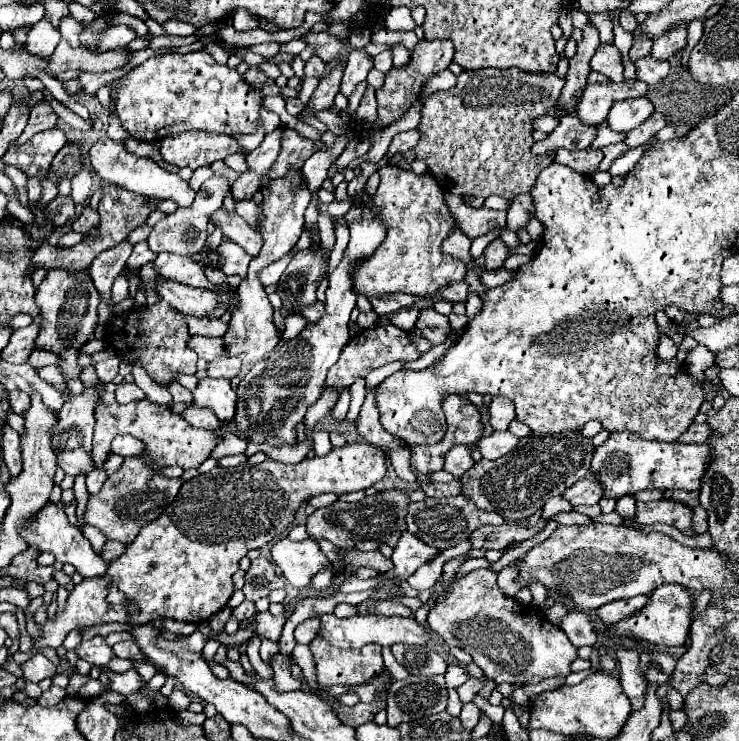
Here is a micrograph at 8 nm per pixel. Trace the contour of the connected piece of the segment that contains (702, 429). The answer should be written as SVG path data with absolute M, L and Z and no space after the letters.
M692 423L688 427L688 431L684 435L680 435L680 439L676 439L676 441L678 443L704 443L704 439L708 439L708 437L710 437L710 431L708 431L706 423L702 423L702 425Z

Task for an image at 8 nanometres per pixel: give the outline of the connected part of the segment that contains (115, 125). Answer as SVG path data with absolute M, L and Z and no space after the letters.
M110 115L110 125L108 125L108 137L110 139L116 139L116 141L122 141L122 139L128 139L128 135L122 131L122 125L118 121L116 115Z

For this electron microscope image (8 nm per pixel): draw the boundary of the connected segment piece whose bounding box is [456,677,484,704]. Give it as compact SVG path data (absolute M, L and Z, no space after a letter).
M472 677L472 679L468 679L462 687L458 687L456 691L458 691L462 703L466 704L470 701L468 699L471 699L471 696L477 694L482 687L484 687L484 679L474 679L474 677Z

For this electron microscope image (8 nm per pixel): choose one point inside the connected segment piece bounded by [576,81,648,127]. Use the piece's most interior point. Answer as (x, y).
(597, 99)

